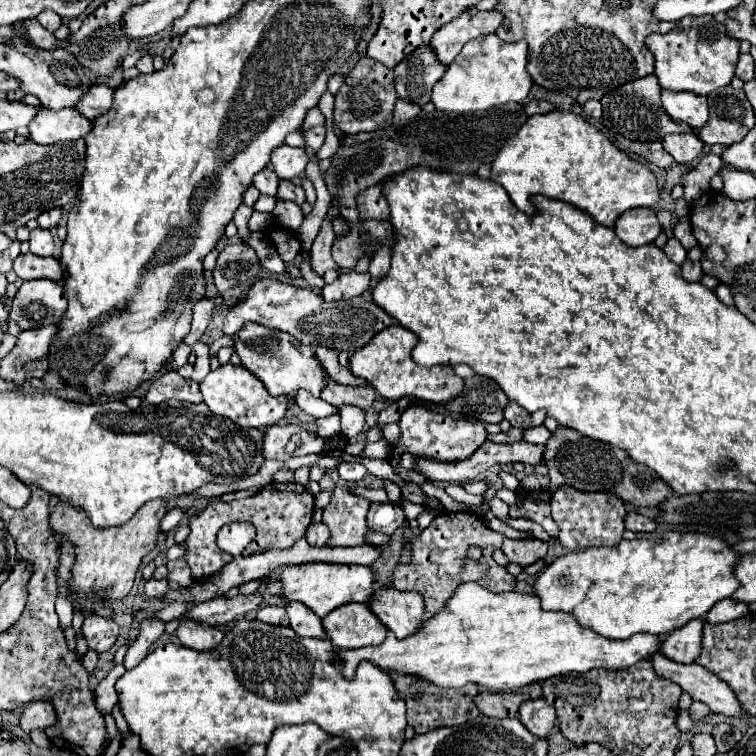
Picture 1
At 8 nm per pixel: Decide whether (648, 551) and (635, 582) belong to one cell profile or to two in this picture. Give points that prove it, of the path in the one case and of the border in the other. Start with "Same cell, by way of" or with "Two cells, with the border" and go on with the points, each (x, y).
Same cell, by way of (635, 567)

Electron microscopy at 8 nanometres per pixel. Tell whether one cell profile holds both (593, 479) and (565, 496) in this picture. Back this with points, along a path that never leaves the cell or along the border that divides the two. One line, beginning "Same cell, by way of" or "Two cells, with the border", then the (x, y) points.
Two cells, with the border (560, 487), (567, 485), (583, 492), (608, 492), (619, 496), (623, 502), (629, 505), (629, 508)

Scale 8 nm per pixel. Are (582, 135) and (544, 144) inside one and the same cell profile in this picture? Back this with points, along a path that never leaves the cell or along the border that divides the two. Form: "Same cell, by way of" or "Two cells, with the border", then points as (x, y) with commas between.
Same cell, by way of (566, 149)

